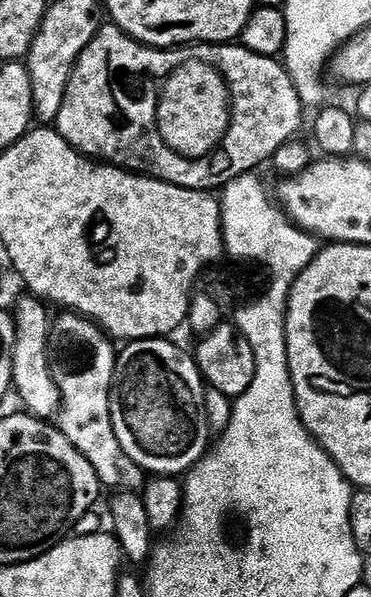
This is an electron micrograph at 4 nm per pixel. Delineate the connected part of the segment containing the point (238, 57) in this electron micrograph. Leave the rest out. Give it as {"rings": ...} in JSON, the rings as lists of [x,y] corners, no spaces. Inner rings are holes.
{"rings":[[[108,22],[105,23],[104,28],[101,27],[96,33],[96,37],[85,46],[82,50],[82,54],[77,58],[76,63],[72,66],[72,76],[68,79],[68,89],[64,95],[64,101],[60,107],[60,113],[57,114],[54,127],[57,132],[60,133],[62,138],[66,138],[66,142],[70,142],[73,148],[78,149],[78,151],[84,153],[85,156],[89,158],[95,158],[100,162],[111,162],[121,168],[127,168],[129,170],[139,170],[141,173],[154,176],[157,180],[165,180],[171,184],[177,184],[183,188],[199,188],[201,190],[216,190],[221,186],[228,183],[230,180],[230,174],[218,174],[216,170],[212,170],[212,158],[202,166],[202,164],[196,164],[196,162],[184,162],[184,156],[178,156],[174,154],[171,143],[160,133],[160,91],[164,88],[164,83],[171,81],[173,79],[172,71],[178,70],[182,60],[186,60],[188,56],[194,58],[194,56],[204,56],[206,60],[210,62],[216,62],[220,68],[222,68],[222,78],[220,82],[224,84],[224,90],[226,90],[226,96],[228,98],[236,98],[236,120],[234,120],[234,130],[230,132],[230,138],[228,138],[228,146],[224,144],[226,152],[234,158],[236,162],[236,170],[232,170],[232,180],[244,175],[246,172],[250,172],[259,169],[259,164],[266,160],[266,162],[271,161],[276,151],[288,140],[293,139],[301,131],[298,126],[298,120],[306,120],[306,116],[298,116],[298,114],[306,114],[306,108],[298,108],[298,101],[302,99],[302,94],[294,94],[294,90],[298,87],[297,81],[292,81],[288,77],[289,69],[285,67],[279,59],[270,56],[260,56],[256,52],[252,52],[249,48],[245,48],[236,42],[225,42],[223,44],[197,44],[195,46],[184,46],[179,50],[165,50],[162,48],[154,48],[147,44],[141,44],[139,40],[133,40],[127,32],[117,28],[115,24]]]}

